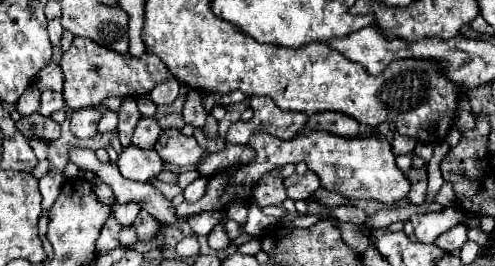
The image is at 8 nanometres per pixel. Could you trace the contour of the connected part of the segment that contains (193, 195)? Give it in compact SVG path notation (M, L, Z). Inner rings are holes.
M190 183L186 189L184 189L184 199L188 201L188 203L196 203L196 201L200 201L202 199L202 195L204 195L204 191L206 191L206 187L202 185L202 183Z

